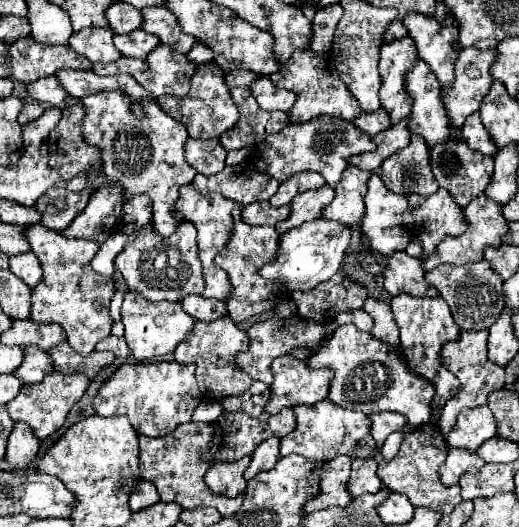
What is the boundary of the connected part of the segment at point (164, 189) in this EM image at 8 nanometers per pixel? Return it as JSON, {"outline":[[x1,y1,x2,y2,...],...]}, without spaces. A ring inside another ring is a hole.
{"outline":[[121,89,101,91,91,97,83,97,81,105,85,107,83,117,83,137,85,143,101,149,105,175,111,183,121,185,129,197,135,195,149,195,153,201,153,221,155,231,165,235,173,233,181,221,173,217,173,205,179,197,181,185,193,181,197,171,185,161,183,145,187,141,187,129,169,117,161,107,151,99,143,97,137,103,143,109,143,117,135,117,129,105,135,101,129,99,127,93]]}

